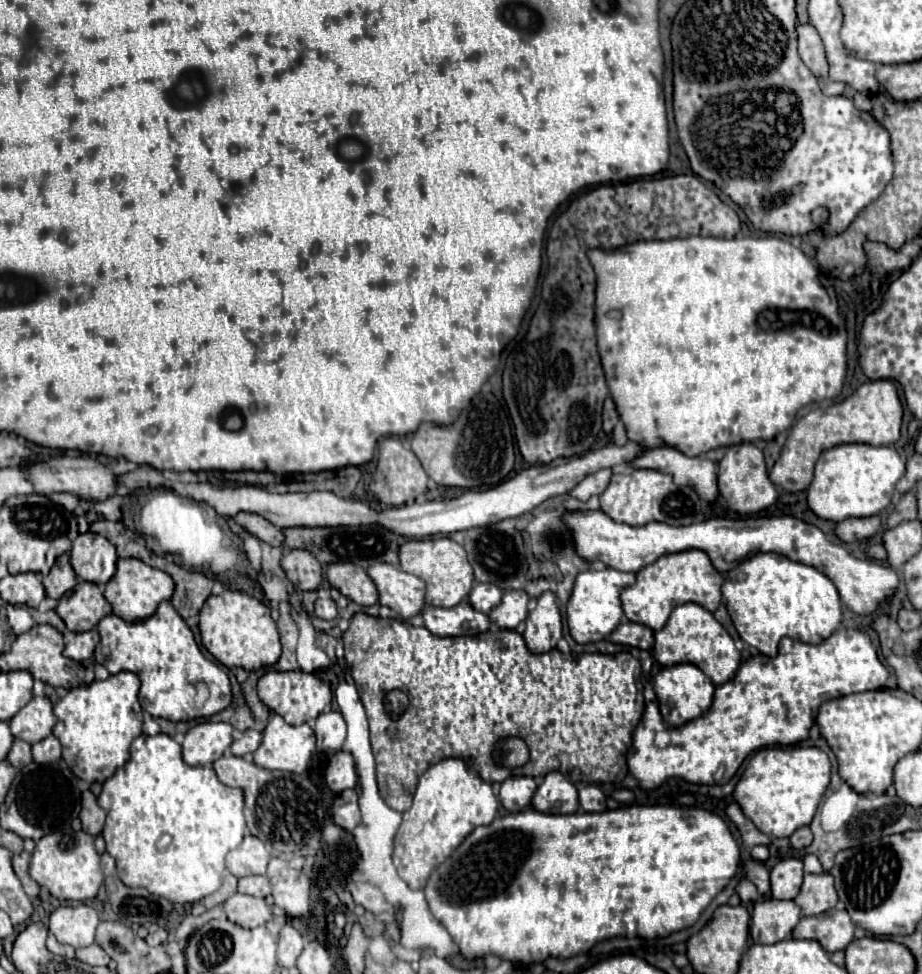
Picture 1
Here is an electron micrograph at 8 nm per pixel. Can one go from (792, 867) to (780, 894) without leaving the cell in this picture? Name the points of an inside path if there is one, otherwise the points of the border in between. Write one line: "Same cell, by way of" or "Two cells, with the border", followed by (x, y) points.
Same cell, by way of (787, 872), (781, 893)

